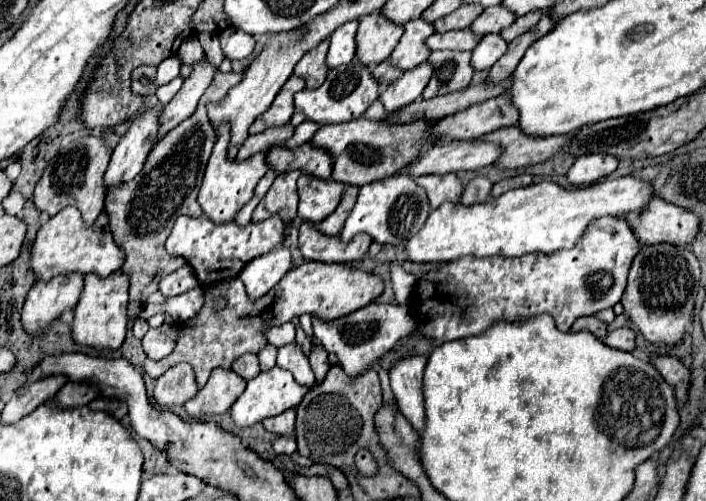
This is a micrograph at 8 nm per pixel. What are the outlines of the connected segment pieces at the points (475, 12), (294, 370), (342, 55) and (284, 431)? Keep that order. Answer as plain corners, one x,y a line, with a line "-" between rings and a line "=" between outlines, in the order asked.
460,5
454,13
446,15
440,23
436,23
436,29
452,31
452,29
466,29
472,25
472,21
482,13
480,5
=
290,343
290,345
284,345
284,347
278,349
276,365
282,367
282,369
288,369
300,385
314,387
316,379
314,379
314,373
310,369
308,357
304,357
302,349
296,343
=
348,21
348,23
340,25
330,35
330,39
328,39
330,49
328,49
328,55
326,55
328,69
334,69
338,65
344,65
344,63
352,61
354,51
356,51
356,41
354,41
356,29
358,29
358,21
=
288,409
286,413
280,413
278,417
270,417
262,423
264,423
266,431
278,433
278,435
292,435
294,425
296,425
296,409

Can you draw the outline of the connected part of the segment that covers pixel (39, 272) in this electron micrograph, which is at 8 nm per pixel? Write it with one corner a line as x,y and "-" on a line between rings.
66,207
58,215
50,217
50,221
36,233
30,249
30,271
40,281
50,281
52,277
72,273
96,273
98,277
108,277
110,273
120,269
122,261
124,253
112,241
106,213
102,213
92,227
84,227
80,211
74,207

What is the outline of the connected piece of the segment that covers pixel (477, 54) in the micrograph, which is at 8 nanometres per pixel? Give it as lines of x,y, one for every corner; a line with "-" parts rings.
486,35
472,51
472,69
474,71
488,71
504,53
508,43
500,35

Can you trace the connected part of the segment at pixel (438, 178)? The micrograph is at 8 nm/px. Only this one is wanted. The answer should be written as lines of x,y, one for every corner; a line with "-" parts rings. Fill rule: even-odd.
448,173
448,175
422,175
422,177
416,179
416,183
426,189
426,195
430,199
432,209
440,207
444,201
458,203
460,195
464,191
462,183
456,179
454,173

